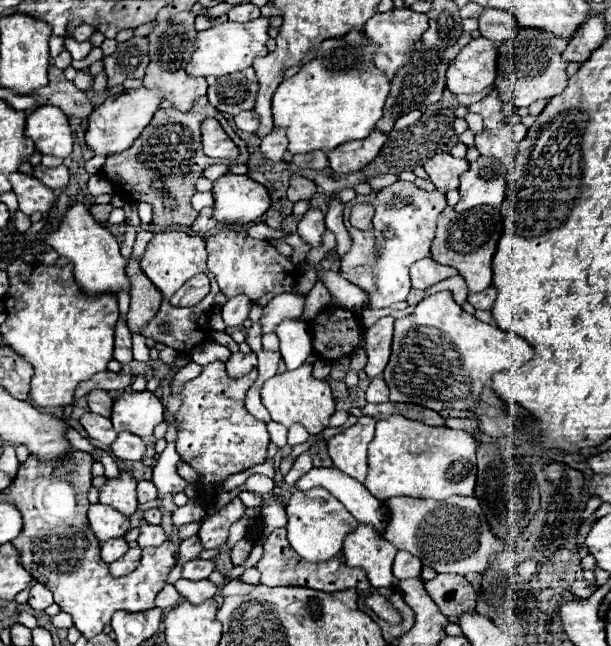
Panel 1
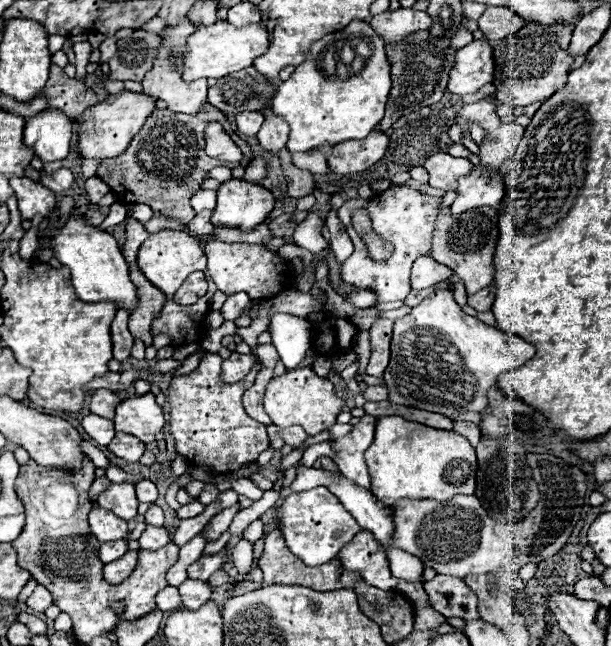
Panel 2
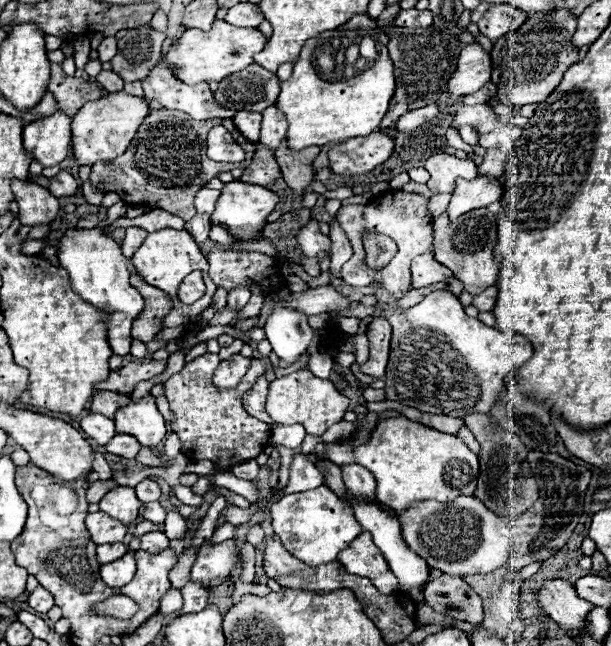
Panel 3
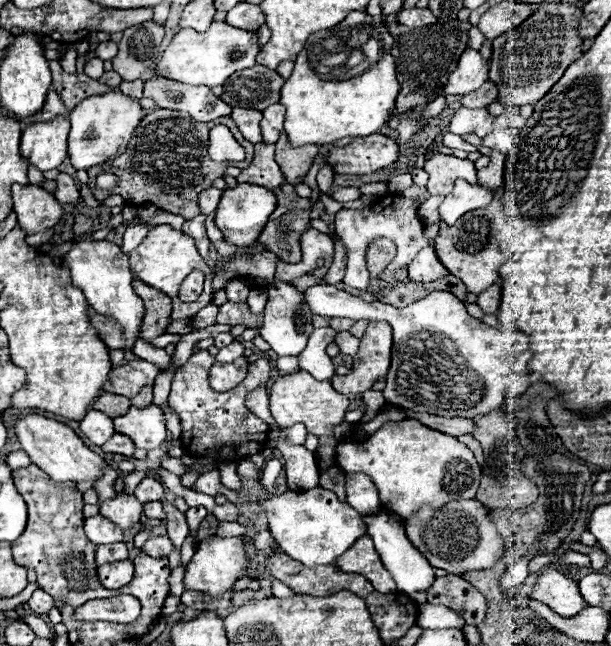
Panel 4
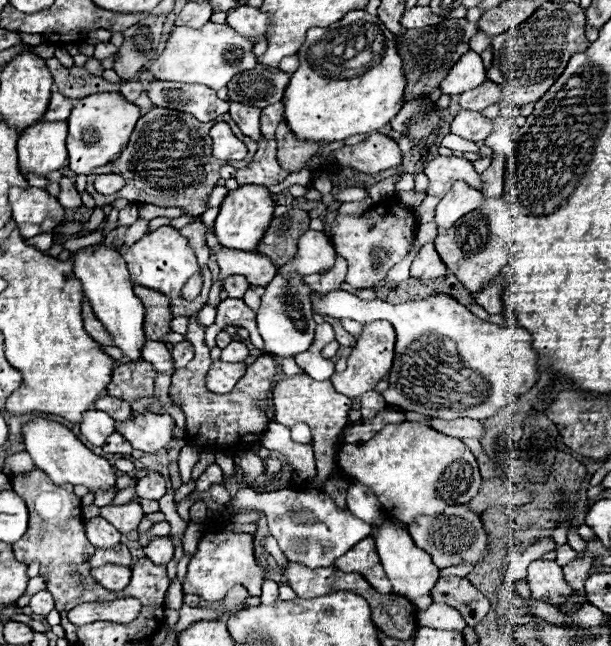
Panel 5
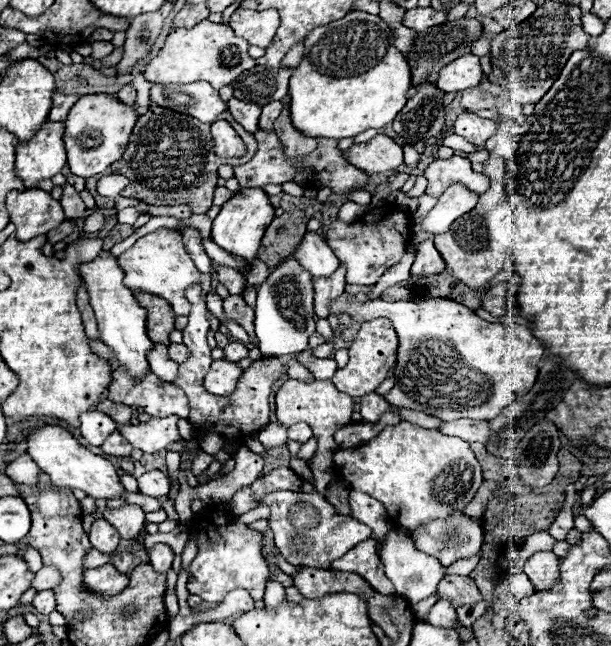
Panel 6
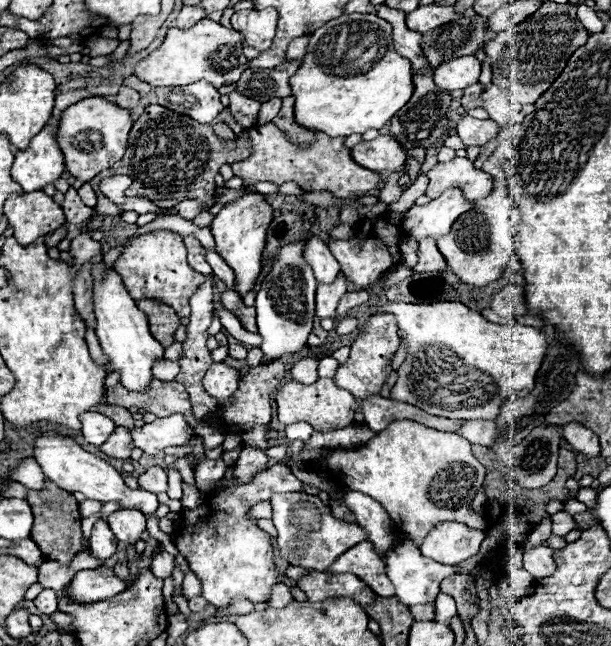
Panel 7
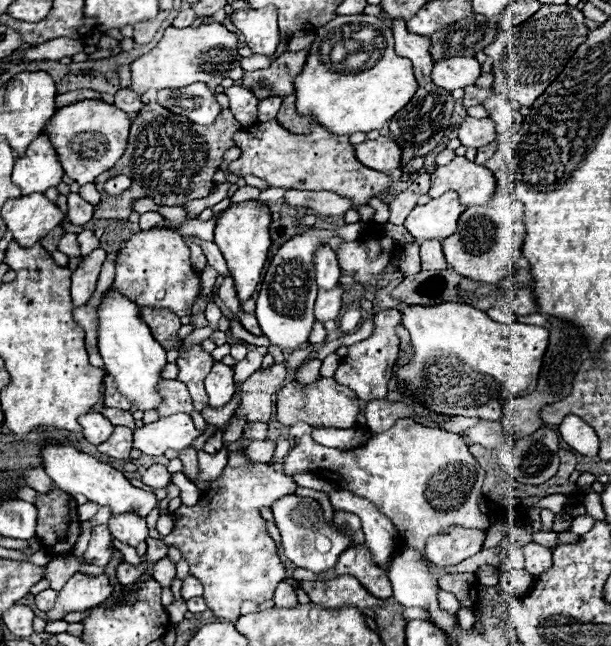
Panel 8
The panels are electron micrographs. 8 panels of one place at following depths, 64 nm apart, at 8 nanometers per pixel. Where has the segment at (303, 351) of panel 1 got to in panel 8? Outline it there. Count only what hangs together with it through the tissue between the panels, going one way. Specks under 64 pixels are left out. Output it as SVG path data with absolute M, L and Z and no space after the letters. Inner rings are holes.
M310 228L292 240L284 242L266 270L262 288L256 298L256 318L262 328L262 334L270 340L272 346L280 350L296 350L308 342L308 334L314 324L314 300L316 300L316 278L312 252L330 240L330 230Z

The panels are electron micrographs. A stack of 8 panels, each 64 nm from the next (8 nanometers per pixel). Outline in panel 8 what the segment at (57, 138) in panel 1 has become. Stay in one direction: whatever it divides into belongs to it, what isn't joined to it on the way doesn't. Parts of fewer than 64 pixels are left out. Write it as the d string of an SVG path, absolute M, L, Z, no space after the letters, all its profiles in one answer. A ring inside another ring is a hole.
M40 134L28 146L26 154L16 158L12 170L12 182L20 186L24 196L44 192L50 186L58 186L62 182L62 176L64 176L62 164L46 134Z

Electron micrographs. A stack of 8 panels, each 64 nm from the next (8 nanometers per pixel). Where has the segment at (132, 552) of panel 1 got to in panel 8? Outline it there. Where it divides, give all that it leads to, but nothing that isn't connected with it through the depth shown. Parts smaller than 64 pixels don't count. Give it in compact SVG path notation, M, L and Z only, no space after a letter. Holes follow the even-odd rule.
M76 572L60 590L56 606L52 608L52 612L48 612L48 616L50 620L60 620L64 614L94 608L108 600L112 592L114 586L106 574L86 576L82 572Z

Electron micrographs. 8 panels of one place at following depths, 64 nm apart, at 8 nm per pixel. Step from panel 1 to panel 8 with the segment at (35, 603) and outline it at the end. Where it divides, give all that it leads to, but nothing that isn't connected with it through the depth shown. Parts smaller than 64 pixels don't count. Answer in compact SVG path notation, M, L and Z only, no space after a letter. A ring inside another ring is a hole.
M52 588L42 590L42 592L34 598L34 600L36 600L36 608L42 610L42 612L50 612L50 610L54 608L54 604L56 604L56 596L58 596L58 592L52 590Z

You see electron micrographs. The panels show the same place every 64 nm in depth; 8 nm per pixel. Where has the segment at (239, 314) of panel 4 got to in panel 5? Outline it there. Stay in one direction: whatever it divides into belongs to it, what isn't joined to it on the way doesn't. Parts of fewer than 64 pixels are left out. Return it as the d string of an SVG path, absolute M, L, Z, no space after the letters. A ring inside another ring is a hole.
M226 298L224 302L220 302L217 308L217 315L214 324L206 328L205 344L212 348L216 346L217 333L219 333L224 326L242 326L250 332L250 342L256 348L262 348L264 342L258 334L258 326L256 326L256 312L250 310L244 300L238 298Z

